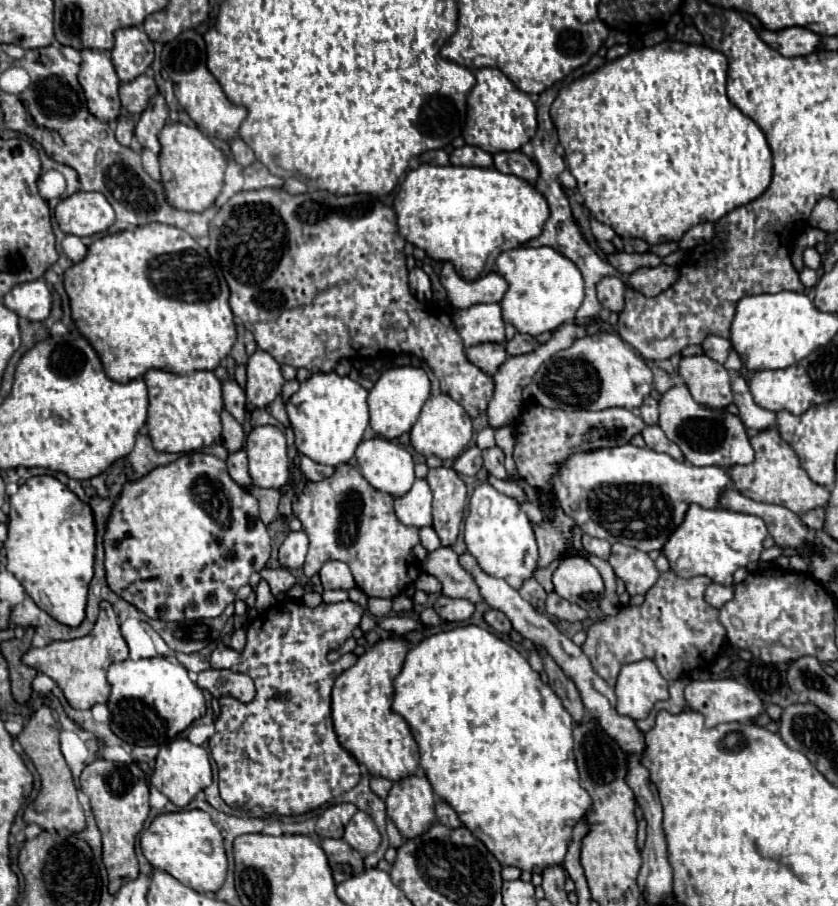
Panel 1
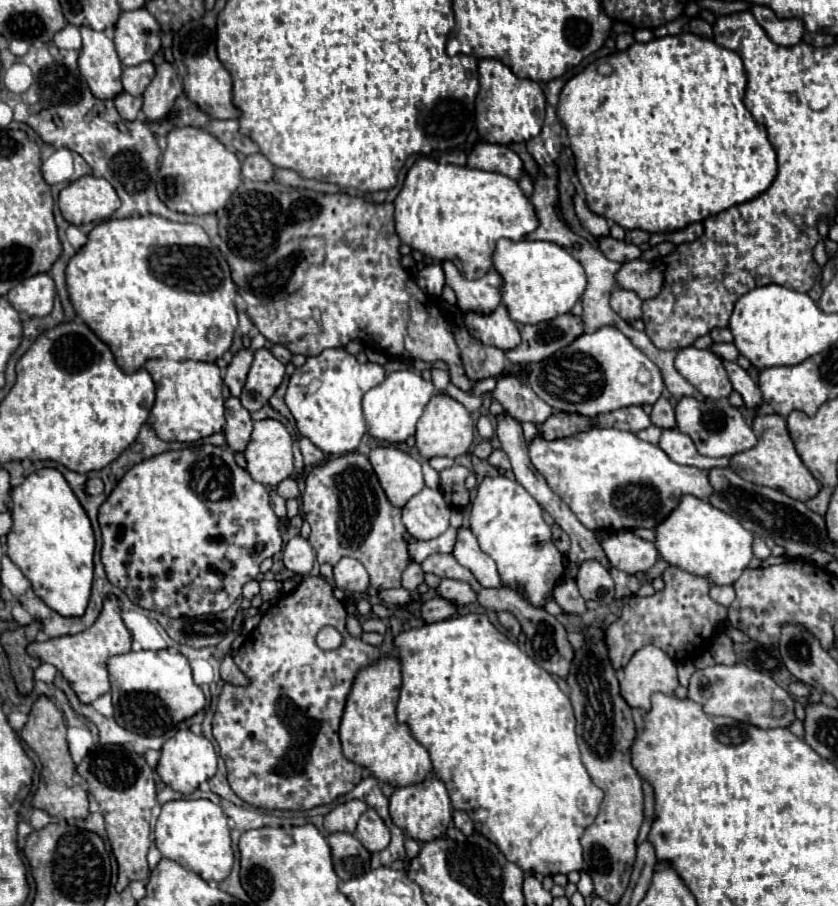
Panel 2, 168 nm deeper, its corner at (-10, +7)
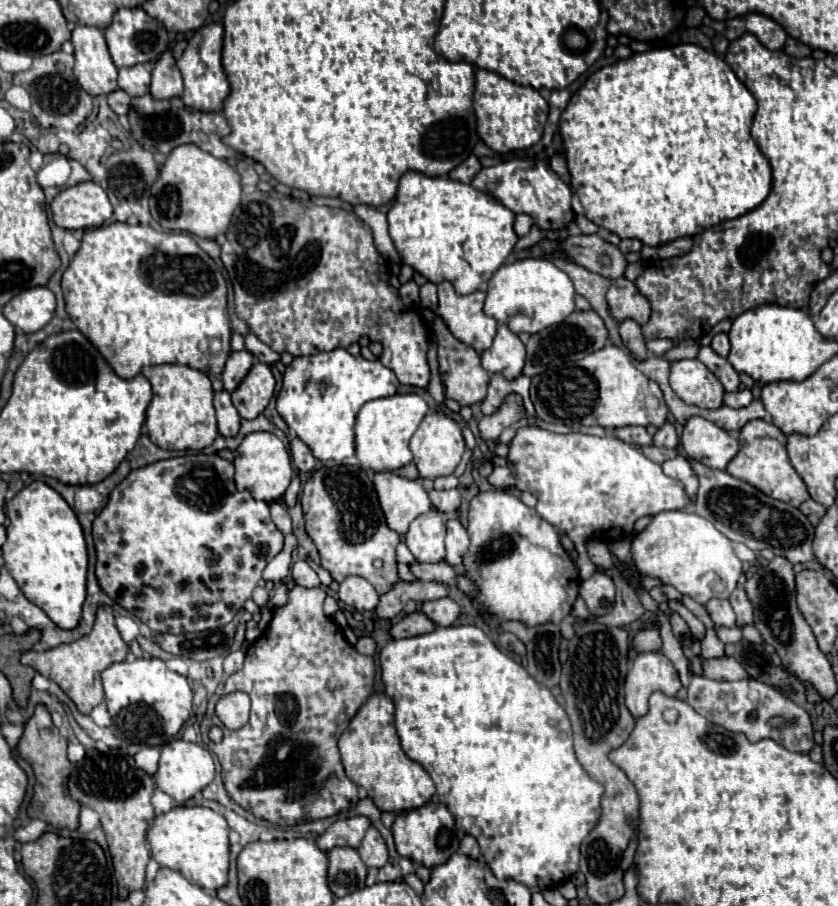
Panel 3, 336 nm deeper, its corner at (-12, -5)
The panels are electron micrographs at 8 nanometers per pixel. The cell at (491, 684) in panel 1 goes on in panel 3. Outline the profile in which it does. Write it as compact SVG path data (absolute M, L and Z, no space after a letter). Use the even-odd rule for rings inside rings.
M449 626L449 628L435 628L431 634L415 636L415 638L403 638L403 640L391 640L381 650L381 674L385 682L385 692L391 696L395 704L395 726L401 740L401 748L405 754L419 762L429 776L433 778L437 786L439 800L453 812L453 818L457 820L457 828L475 836L481 854L491 866L493 874L497 878L513 878L529 888L549 888L557 886L557 882L569 880L573 874L579 872L579 846L583 838L597 826L601 816L601 794L603 786L597 784L587 776L587 772L581 768L581 764L575 758L573 752L573 734L571 734L571 722L567 718L567 712L559 706L555 696L549 688L537 684L527 670L515 662L511 656L503 654L481 628L477 626Z

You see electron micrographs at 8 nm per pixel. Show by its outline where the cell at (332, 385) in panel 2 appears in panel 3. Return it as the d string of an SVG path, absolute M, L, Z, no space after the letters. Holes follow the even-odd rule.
M345 348L319 352L315 356L293 358L283 376L283 388L277 396L277 412L289 430L301 438L317 460L343 462L355 456L355 416L361 406L375 398L393 396L399 380L379 360L371 362L363 356L355 358Z

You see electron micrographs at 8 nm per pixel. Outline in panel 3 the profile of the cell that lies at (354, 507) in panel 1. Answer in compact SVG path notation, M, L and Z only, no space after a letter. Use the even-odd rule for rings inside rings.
M341 464L315 470L303 484L301 506L305 528L319 550L321 566L333 576L335 582L355 574L373 584L379 596L389 592L399 582L395 548L401 542L401 536L387 526L373 482L363 468Z

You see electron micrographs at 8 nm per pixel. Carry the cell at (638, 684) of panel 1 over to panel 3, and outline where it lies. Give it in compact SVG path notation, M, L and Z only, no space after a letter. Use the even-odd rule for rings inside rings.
M643 652L633 660L631 670L625 678L625 706L635 718L645 716L649 710L649 696L663 692L675 696L681 688L677 670L671 660L661 652Z

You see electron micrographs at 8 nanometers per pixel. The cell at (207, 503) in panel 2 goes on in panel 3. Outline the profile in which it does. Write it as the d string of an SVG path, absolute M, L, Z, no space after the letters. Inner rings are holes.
M199 452L199 454L187 454L187 456L169 458L169 460L159 460L145 468L131 470L129 476L119 486L115 486L115 490L109 496L107 506L95 518L95 522L93 522L93 538L95 538L95 548L97 548L95 574L97 574L99 584L105 594L109 594L119 606L123 606L127 612L137 616L141 622L145 622L151 630L169 632L169 634L187 634L213 630L213 628L219 628L219 626L231 622L235 618L235 614L243 608L245 600L251 598L251 592L257 586L267 562L271 562L283 550L285 536L275 528L271 514L269 514L269 504L263 500L255 500L249 490L239 492L235 486L233 474L235 474L235 466L227 460L223 460L219 454Z

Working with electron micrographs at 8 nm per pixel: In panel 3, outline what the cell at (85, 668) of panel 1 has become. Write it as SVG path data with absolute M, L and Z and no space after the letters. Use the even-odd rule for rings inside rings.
M101 606L97 610L97 620L93 630L75 640L73 644L61 644L57 648L45 650L45 652L35 652L29 650L21 656L21 664L33 666L39 674L47 676L49 680L53 680L77 706L77 710L81 714L91 714L91 710L101 704L105 700L105 692L101 688L101 672L115 662L123 662L127 658L129 646L127 642L121 638L117 626L115 626L115 618L109 606Z

